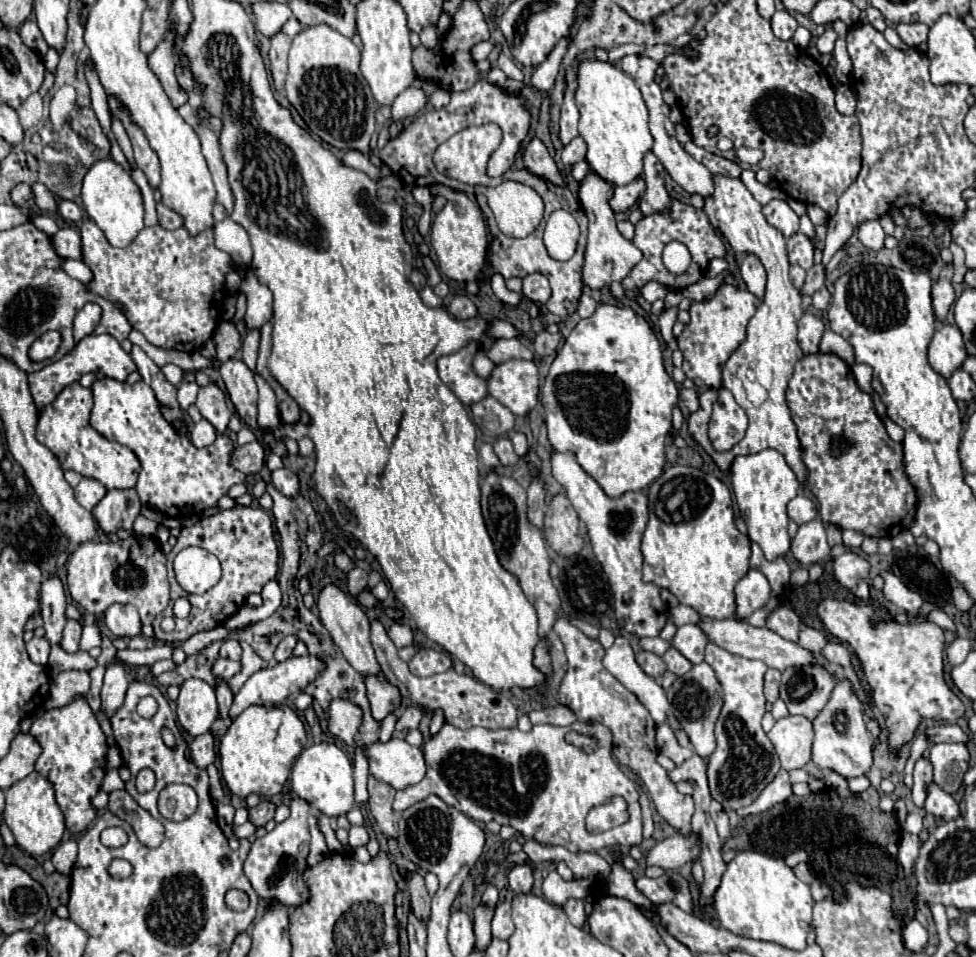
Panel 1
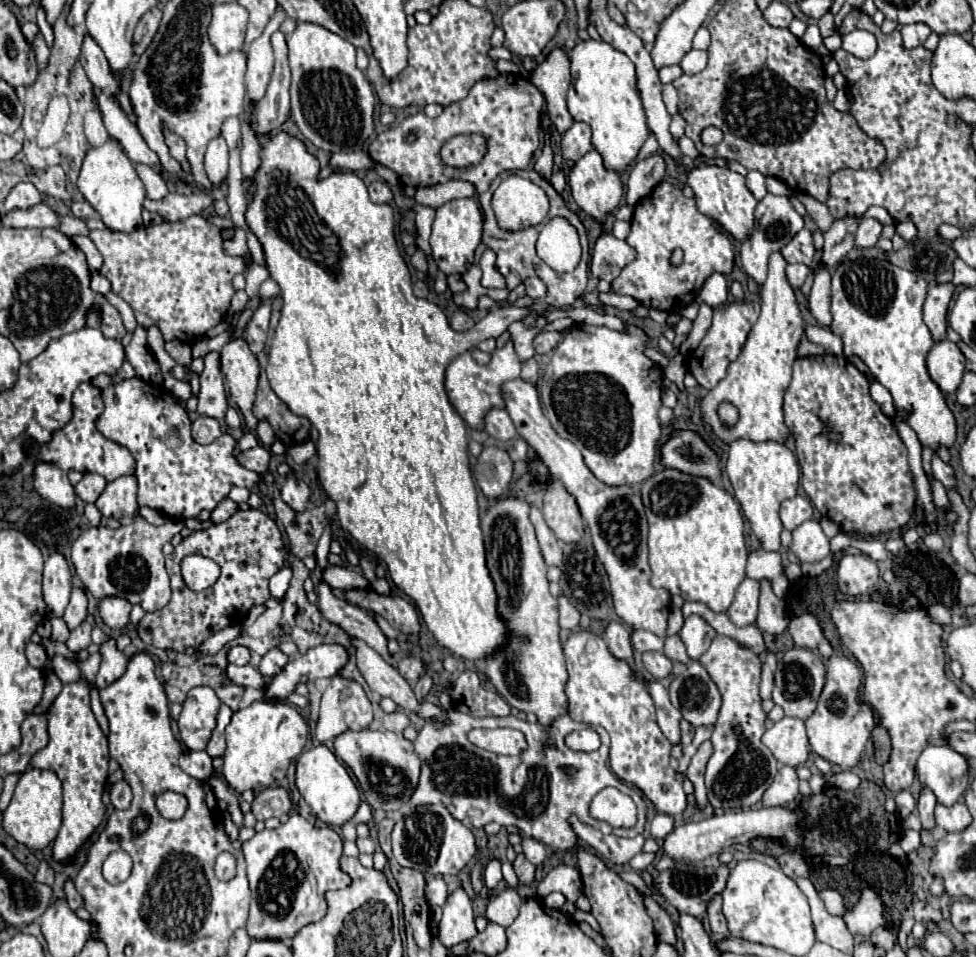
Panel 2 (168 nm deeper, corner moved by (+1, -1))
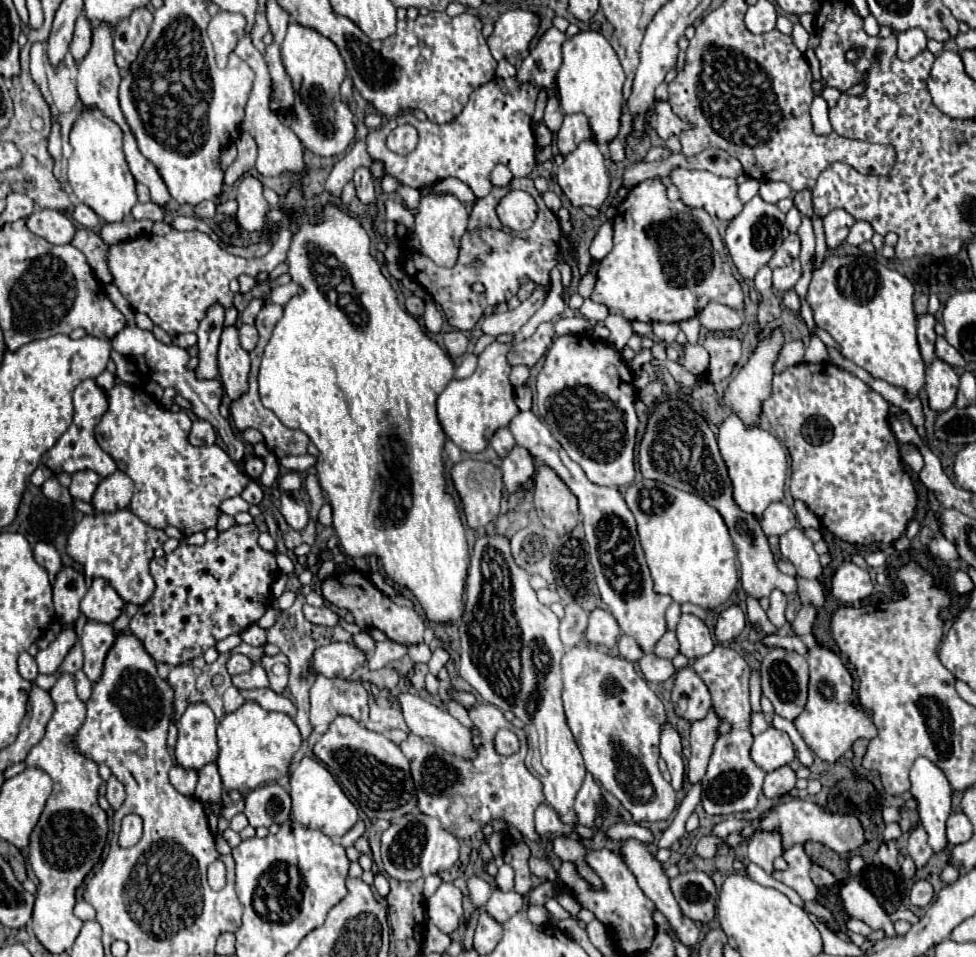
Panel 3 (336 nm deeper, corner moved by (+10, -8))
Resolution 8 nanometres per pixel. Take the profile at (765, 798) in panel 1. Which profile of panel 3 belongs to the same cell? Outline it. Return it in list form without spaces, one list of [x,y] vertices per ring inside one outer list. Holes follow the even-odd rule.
[[[788,765],[780,767],[780,769],[766,775],[766,779],[764,779],[764,795],[768,799],[778,801],[780,797],[788,795],[790,789],[794,789],[794,785],[796,785],[794,771]]]

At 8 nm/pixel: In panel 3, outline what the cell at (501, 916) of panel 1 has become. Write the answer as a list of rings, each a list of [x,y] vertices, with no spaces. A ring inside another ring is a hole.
[[[494,889],[488,903],[484,905],[486,913],[498,923],[508,921],[512,915],[516,915],[524,907],[526,907],[526,903],[524,903],[522,895],[518,895],[514,891],[500,891],[500,889]]]

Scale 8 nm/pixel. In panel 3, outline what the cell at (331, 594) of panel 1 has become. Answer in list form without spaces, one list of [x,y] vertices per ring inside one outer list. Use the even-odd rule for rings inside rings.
[[[398,693],[398,695],[396,695],[396,701],[398,701],[398,705],[402,707],[404,721],[406,721],[408,729],[410,729],[414,735],[422,737],[422,739],[428,741],[430,745],[436,745],[436,747],[440,747],[440,749],[444,749],[444,751],[448,751],[448,753],[452,753],[452,755],[460,755],[460,757],[464,757],[464,759],[472,759],[472,757],[476,755],[476,753],[474,753],[474,747],[472,747],[472,743],[470,743],[470,739],[472,739],[470,729],[464,727],[464,725],[460,725],[460,723],[458,723],[454,717],[450,717],[444,709],[440,709],[440,707],[436,707],[434,703],[422,699],[422,697],[418,697],[418,695],[412,695],[412,693]]]

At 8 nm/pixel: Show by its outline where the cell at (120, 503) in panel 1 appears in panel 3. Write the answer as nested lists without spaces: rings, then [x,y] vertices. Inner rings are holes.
[[[118,471],[100,481],[92,497],[92,505],[98,513],[116,513],[126,509],[130,499],[132,499],[132,481],[128,481],[126,473]]]

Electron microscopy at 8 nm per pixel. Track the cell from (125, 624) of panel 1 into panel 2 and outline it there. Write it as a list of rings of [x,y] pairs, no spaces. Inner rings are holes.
[[[109,596],[99,600],[99,616],[113,632],[121,632],[129,624],[129,612],[131,602],[125,602],[125,598]]]

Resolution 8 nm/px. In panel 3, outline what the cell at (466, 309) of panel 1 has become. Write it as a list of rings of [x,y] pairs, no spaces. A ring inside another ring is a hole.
[[[454,329],[454,331],[444,333],[444,347],[446,347],[446,351],[450,353],[452,359],[458,359],[466,351],[468,339],[466,339],[466,335],[462,331]]]

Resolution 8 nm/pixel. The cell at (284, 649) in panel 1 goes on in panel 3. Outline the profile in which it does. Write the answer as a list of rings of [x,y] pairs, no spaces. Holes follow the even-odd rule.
[[[254,663],[252,669],[248,673],[240,673],[236,677],[232,677],[232,683],[238,687],[238,689],[260,689],[260,687],[270,687],[270,681],[268,681],[268,673],[266,669],[262,667],[262,663]]]

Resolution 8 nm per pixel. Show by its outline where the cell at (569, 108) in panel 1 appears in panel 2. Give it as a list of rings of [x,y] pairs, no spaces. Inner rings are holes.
[[[563,48],[551,50],[545,60],[531,70],[531,82],[543,92],[547,100],[547,112],[559,134],[569,130],[573,116],[567,110],[567,90],[571,84],[567,52]]]

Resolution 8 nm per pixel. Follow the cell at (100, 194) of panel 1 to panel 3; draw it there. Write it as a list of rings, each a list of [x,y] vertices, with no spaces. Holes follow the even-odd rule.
[[[84,111],[70,133],[72,155],[68,159],[68,185],[76,197],[86,203],[102,221],[116,223],[130,215],[136,205],[134,177],[128,169],[122,151],[122,133],[114,121],[108,121],[100,111]]]

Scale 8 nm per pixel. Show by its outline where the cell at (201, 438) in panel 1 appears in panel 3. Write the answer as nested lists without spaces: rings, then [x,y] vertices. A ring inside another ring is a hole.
[[[198,419],[198,421],[192,423],[192,431],[188,435],[188,441],[192,445],[196,445],[196,447],[200,447],[200,445],[214,445],[216,443],[216,433],[214,433],[214,429],[212,429],[212,425],[208,421]]]

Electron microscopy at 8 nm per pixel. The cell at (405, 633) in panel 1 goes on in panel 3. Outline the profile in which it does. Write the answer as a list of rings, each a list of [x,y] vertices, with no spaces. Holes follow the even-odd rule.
[[[360,633],[360,635],[356,635],[354,641],[356,641],[356,645],[358,645],[364,653],[372,653],[372,651],[376,649],[376,643],[374,643],[374,639],[372,639],[368,633]]]

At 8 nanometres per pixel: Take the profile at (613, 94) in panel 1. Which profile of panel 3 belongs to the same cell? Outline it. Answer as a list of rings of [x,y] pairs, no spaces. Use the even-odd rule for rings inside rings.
[[[580,31],[562,45],[562,67],[556,75],[560,91],[560,107],[566,115],[584,113],[588,117],[592,137],[598,145],[610,143],[620,131],[620,115],[624,107],[622,85],[624,69],[616,57],[612,45],[596,31]]]

